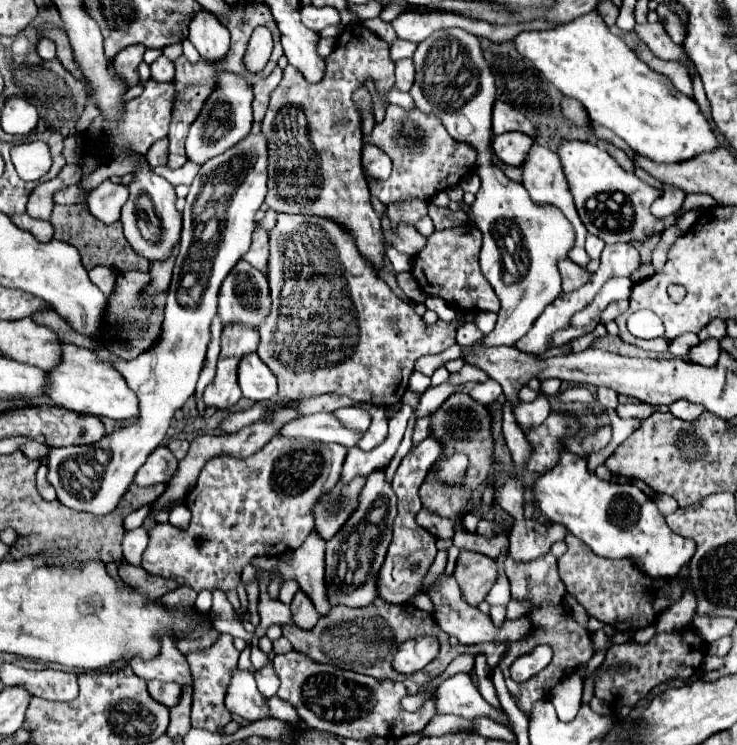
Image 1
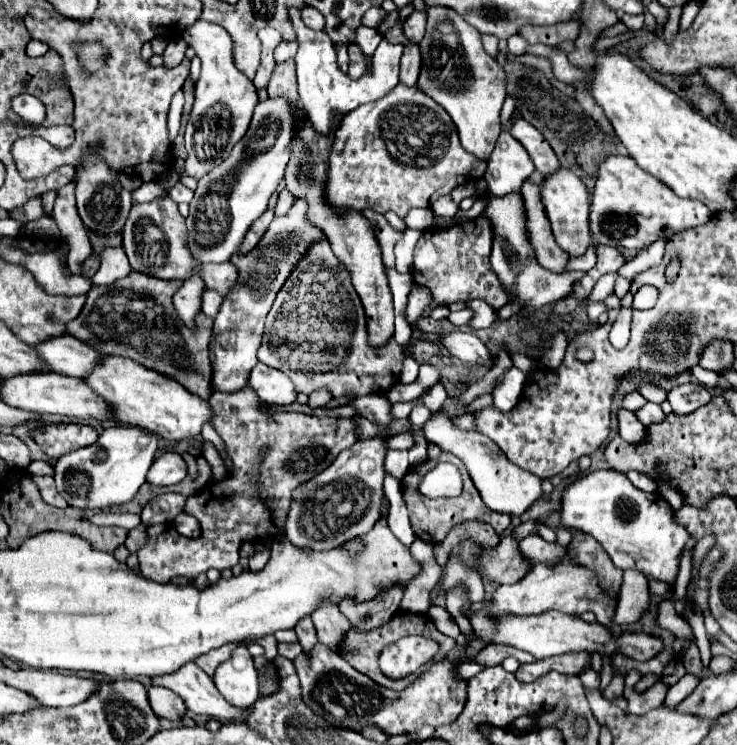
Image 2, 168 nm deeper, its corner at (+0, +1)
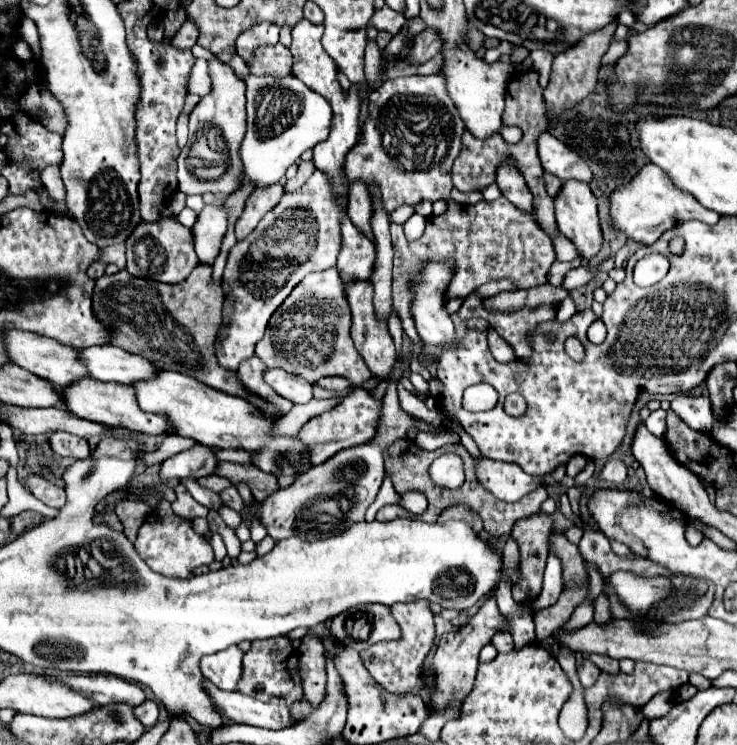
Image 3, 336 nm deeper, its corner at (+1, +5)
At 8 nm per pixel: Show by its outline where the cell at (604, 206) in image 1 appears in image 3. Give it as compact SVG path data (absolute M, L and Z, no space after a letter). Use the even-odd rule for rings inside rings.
M653 163L645 165L645 169L641 169L641 173L637 173L637 177L633 177L633 181L629 181L629 185L617 187L611 193L609 217L613 221L613 229L625 233L629 239L633 239L641 245L653 245L663 235L663 231L667 231L675 225L681 225L689 219L699 219L707 225L715 225L719 221L719 215L715 211L705 209L689 193L677 189L673 185L673 181L669 177L665 177L665 173Z

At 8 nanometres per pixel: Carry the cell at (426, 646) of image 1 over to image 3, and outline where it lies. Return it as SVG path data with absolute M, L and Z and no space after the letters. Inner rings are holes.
M411 601L411 603L396 603L391 607L395 621L401 627L401 641L381 641L361 651L361 661L373 679L383 685L389 693L405 695L417 693L421 683L421 665L431 649L435 638L434 614L429 609L429 601Z

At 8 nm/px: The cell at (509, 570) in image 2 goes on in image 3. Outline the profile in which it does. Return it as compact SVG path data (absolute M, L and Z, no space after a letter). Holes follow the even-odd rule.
M543 513L519 519L511 531L521 553L521 581L513 585L513 599L517 603L527 601L527 597L535 599L541 593L551 531L551 517Z

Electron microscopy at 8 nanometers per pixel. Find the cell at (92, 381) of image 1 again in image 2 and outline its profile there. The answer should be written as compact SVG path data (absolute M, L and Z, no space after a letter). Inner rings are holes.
M106 357L102 365L86 379L92 389L110 403L114 409L114 419L118 423L130 423L132 427L146 429L158 437L170 441L190 439L202 433L202 425L212 421L210 403L192 395L178 381L146 369L144 365L130 361L128 357Z

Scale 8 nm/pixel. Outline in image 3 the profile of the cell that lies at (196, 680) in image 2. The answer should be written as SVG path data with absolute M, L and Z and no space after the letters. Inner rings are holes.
M205 679L205 689L209 689L209 697L217 705L219 713L231 721L265 729L281 729L291 723L289 709L285 705L269 705L237 691L227 693L213 687L211 681L207 679Z

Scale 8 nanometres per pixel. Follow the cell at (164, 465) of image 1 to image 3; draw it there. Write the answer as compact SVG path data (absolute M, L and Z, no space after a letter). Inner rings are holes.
M193 447L165 459L159 467L159 479L181 479L181 477L205 477L215 473L217 459L209 447Z

